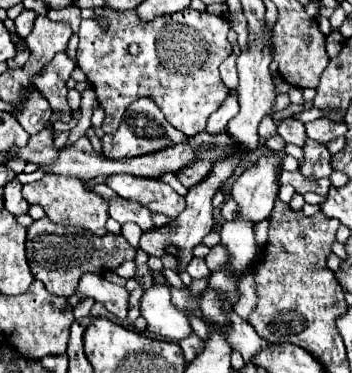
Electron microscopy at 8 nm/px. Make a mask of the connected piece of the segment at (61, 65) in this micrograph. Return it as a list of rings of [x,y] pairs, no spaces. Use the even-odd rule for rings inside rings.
[[[59,52],[41,70],[41,74],[33,78],[35,88],[43,94],[43,98],[47,98],[53,112],[59,114],[59,116],[69,116],[71,114],[71,108],[69,108],[69,102],[67,102],[65,82],[69,80],[73,68],[75,68],[75,62],[65,52]]]

